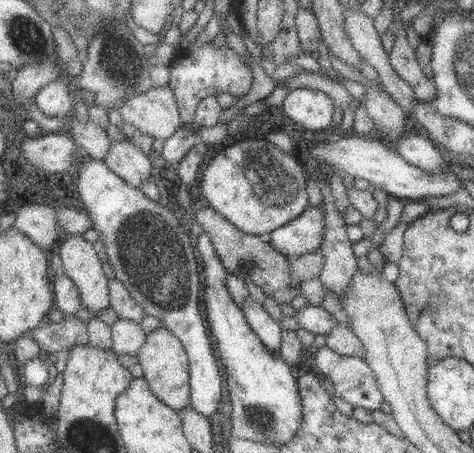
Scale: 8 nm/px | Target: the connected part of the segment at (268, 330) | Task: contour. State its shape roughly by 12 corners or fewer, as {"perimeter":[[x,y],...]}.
{"perimeter":[[260,303],[243,305],[250,329],[272,352],[281,349],[281,327]]}

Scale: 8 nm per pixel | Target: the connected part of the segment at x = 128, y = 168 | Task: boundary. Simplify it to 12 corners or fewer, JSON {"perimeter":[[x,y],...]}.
{"perimeter":[[126,139],[103,161],[133,187],[152,179],[149,155]]}

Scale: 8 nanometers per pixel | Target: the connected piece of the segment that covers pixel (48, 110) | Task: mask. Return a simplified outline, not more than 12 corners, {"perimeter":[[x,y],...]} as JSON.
{"perimeter":[[62,77],[40,92],[47,117],[73,112],[73,80]]}

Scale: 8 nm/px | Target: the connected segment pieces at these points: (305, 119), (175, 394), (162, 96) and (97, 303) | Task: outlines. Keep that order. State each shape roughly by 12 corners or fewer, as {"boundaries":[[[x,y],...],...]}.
{"boundaries":[[[290,90],[279,111],[306,130],[332,125],[325,92]],[[166,328],[137,355],[149,390],[180,412],[191,402],[189,359]],[[152,87],[124,103],[123,122],[166,140],[183,126],[174,91]],[[68,234],[59,247],[83,306],[110,306],[108,277],[92,242]]]}

